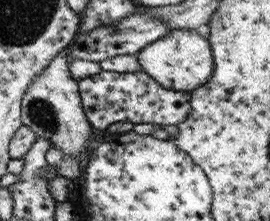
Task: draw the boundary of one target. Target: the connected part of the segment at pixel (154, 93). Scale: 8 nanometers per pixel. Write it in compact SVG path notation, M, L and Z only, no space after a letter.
M102 70L96 76L84 77L77 82L83 110L93 129L106 129L114 122L141 124L181 124L191 114L191 93L171 90L158 84L143 72L108 72Z

